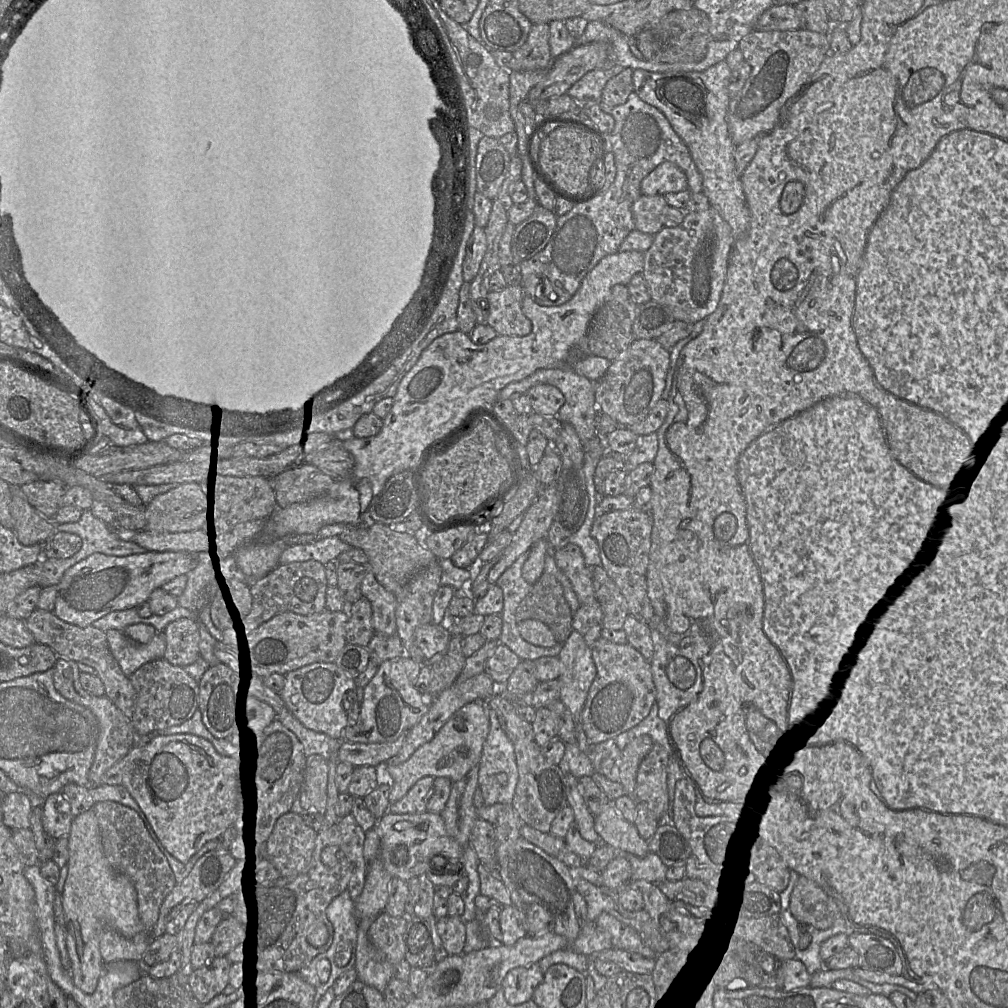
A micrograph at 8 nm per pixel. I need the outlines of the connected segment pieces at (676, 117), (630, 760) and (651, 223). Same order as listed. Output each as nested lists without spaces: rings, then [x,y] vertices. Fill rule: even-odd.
[[[726,60],[705,71],[649,72],[633,71],[634,92],[646,103],[660,110],[685,143],[702,176],[702,192],[710,206],[730,225],[734,239],[742,235],[749,224],[749,208],[734,159],[735,144],[727,124],[730,102],[729,84],[732,71]]]
[[[641,735],[633,739],[622,750],[620,783],[623,785],[626,795],[634,797],[636,777],[640,763],[651,751],[654,744],[649,735]]]
[[[641,195],[632,206],[635,229],[650,235],[663,228],[663,210],[667,206],[663,195]]]

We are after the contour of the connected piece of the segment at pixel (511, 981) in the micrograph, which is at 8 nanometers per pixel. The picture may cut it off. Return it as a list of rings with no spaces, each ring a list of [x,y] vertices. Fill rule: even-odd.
[[[538,964],[511,969],[502,982],[505,999],[511,1005],[531,1000],[536,988],[544,980],[544,975],[545,972]]]

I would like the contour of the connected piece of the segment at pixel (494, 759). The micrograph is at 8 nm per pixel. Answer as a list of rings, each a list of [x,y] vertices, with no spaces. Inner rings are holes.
[[[488,708],[490,731],[479,763],[478,784],[484,804],[512,804],[519,781],[514,745],[502,729],[495,711]]]

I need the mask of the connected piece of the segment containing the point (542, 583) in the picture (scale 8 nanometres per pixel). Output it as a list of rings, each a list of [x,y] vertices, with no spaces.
[[[543,572],[532,590],[516,609],[516,621],[535,619],[545,623],[558,643],[564,643],[573,631],[573,613],[563,587],[552,575]]]

